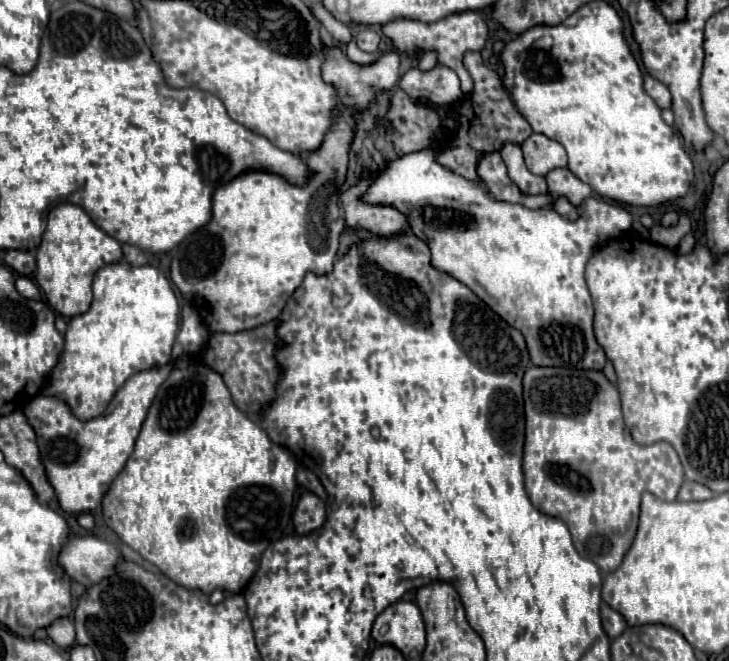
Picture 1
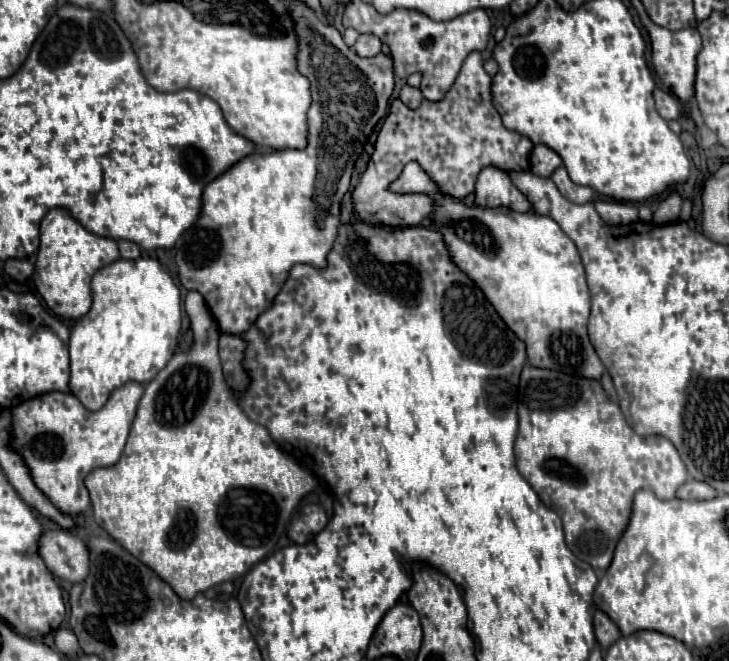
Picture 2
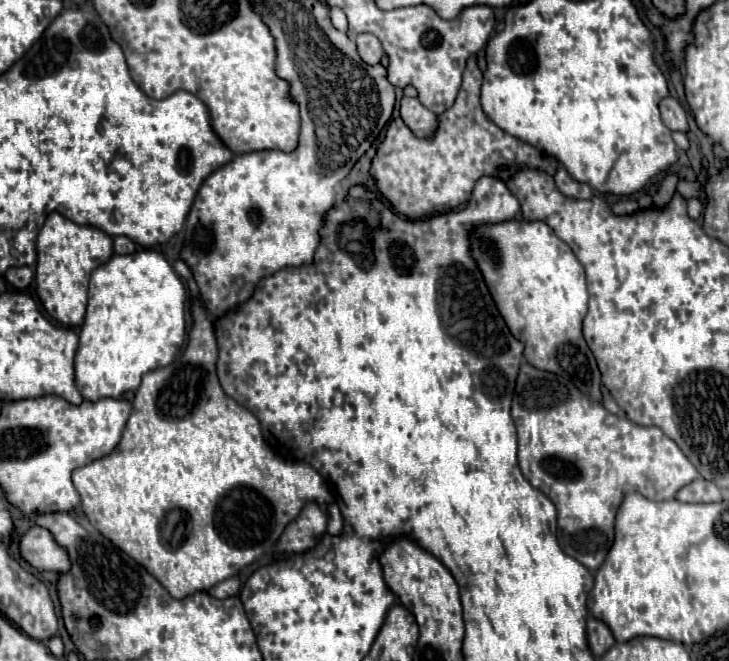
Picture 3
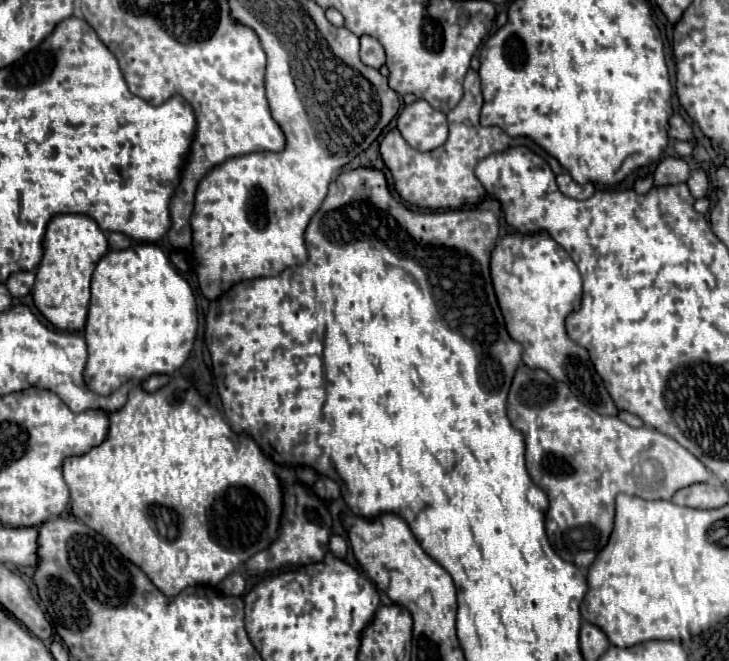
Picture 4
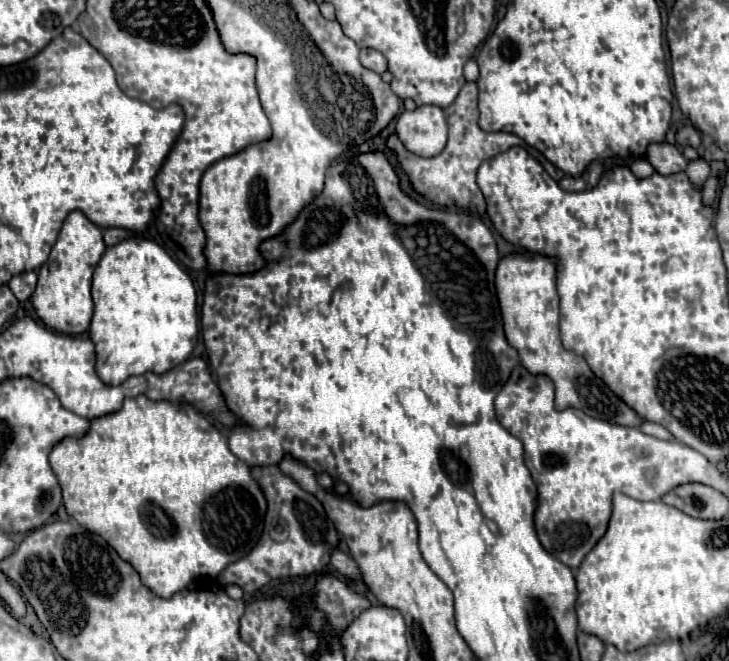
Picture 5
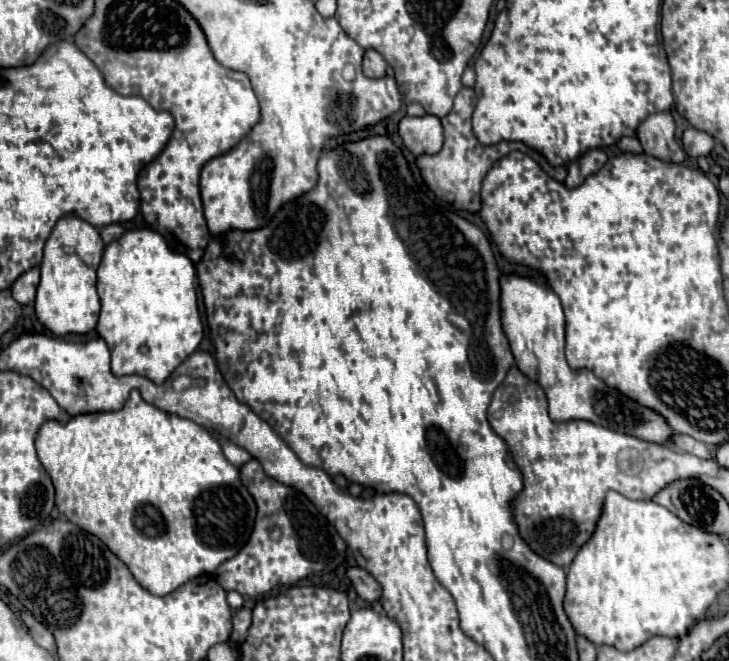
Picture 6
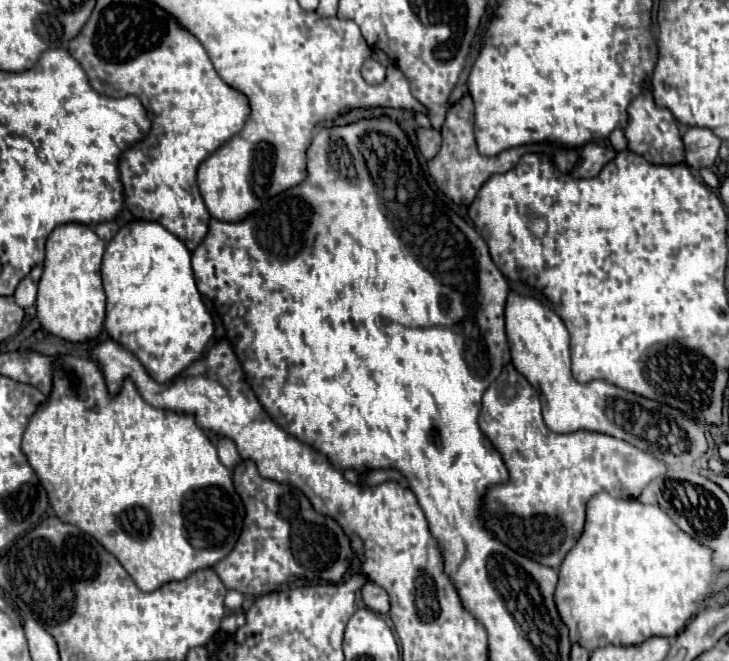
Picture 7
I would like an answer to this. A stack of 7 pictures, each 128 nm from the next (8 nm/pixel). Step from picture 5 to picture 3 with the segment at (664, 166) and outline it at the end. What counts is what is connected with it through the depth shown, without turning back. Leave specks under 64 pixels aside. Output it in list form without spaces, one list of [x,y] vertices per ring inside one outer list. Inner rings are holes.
[[[676,174],[664,176],[664,180],[662,180],[660,186],[658,186],[658,194],[654,194],[654,204],[656,204],[656,206],[668,204],[668,200],[672,198],[672,194],[674,194],[674,190],[676,190],[676,184],[678,184],[678,176],[676,176]]]

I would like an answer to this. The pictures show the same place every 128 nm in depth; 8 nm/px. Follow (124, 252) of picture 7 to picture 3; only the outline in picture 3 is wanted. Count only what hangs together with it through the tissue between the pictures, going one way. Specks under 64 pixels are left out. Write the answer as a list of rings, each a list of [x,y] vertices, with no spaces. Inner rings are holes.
[[[138,250],[134,254],[114,254],[90,276],[88,308],[80,328],[80,346],[74,358],[76,386],[86,400],[118,398],[126,390],[136,390],[142,374],[172,364],[186,336],[186,288],[178,274],[156,250]]]

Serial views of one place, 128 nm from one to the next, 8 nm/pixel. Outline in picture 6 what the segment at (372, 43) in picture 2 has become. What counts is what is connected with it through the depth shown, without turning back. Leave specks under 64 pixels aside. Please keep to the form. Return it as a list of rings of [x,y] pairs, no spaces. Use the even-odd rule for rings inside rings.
[[[366,50],[364,54],[364,76],[382,78],[386,74],[386,62],[376,50]]]

